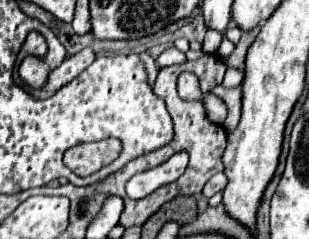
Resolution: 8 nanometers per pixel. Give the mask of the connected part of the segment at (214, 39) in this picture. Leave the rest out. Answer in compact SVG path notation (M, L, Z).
M207 30L205 40L203 40L203 48L201 48L201 50L203 50L205 54L215 54L217 48L219 48L219 44L221 44L221 40L223 40L223 36L221 36L219 32Z

